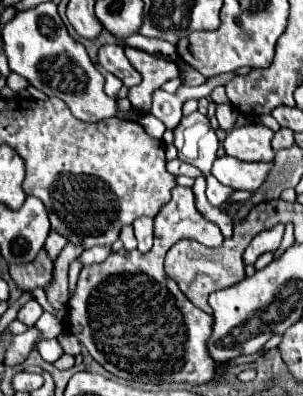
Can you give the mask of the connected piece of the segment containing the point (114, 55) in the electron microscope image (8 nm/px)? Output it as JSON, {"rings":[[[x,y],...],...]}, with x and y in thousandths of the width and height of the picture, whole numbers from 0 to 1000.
{"rings":[[[396,111],[337,116],[337,121],[323,126],[323,157],[330,157],[330,167],[337,167],[350,182],[389,192],[389,197],[409,207],[409,217],[422,217],[422,222],[436,222],[436,217],[449,217],[449,212],[469,207],[469,192],[462,192],[455,177],[442,177],[442,167],[422,157],[422,146],[416,146],[416,136],[409,136],[409,116],[396,116]]]}

